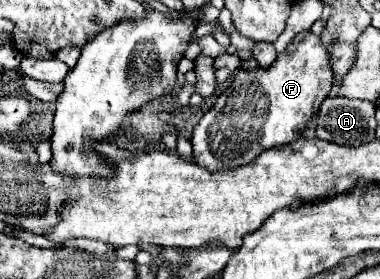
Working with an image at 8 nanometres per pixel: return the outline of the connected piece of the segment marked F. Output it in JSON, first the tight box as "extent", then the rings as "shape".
{"extent":[192,30,332,172],"shape":[[[310,30],[298,34],[290,46],[278,54],[272,66],[240,68],[232,84],[222,90],[216,104],[194,128],[192,148],[196,164],[210,172],[232,170],[252,162],[264,150],[294,142],[308,126],[314,112],[318,112],[332,82],[330,54]]]}

